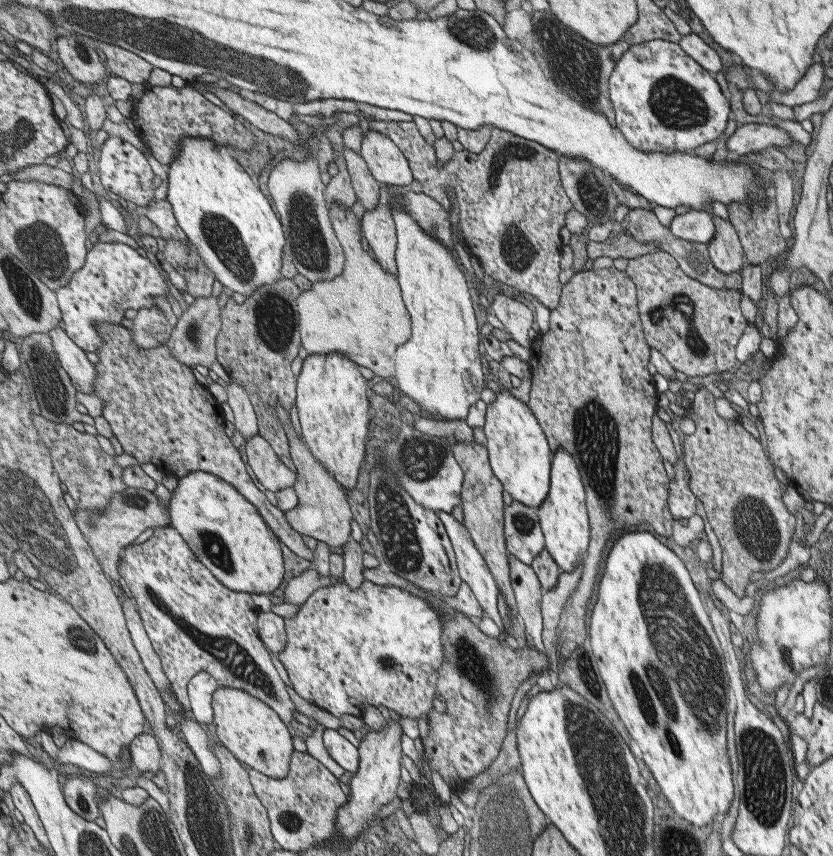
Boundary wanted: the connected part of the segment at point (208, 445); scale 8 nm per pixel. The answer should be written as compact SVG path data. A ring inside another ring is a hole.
M106 322L95 326L103 337L104 345L97 352L100 361L96 364L98 375L93 393L103 400L103 416L109 421L113 435L123 446L123 451L135 457L141 464L154 463L164 473L169 469L176 478L185 477L191 471L205 471L219 476L237 488L258 509L267 525L293 553L315 562L315 552L303 542L301 533L291 527L286 513L278 506L273 506L265 492L261 492L259 486L253 482L239 448L233 442L229 446L229 436L225 434L225 426L221 424L223 416L217 408L217 400L207 386L199 384L201 378L197 372L183 361L177 360L174 352L165 345L150 349L137 346L132 330L120 324Z

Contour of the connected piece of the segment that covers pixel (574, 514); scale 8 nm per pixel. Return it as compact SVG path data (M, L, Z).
M563 450L552 453L547 497L538 507L538 522L545 535L545 551L565 573L582 566L589 538L589 512L582 484L583 470L579 470L573 458L575 456L569 456Z

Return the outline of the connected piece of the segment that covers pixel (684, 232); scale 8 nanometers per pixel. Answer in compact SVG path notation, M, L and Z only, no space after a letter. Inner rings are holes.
M689 209L683 215L675 215L668 228L675 238L707 245L714 238L714 223L712 214Z

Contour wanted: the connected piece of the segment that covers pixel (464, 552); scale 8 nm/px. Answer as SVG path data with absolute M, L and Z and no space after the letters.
M438 511L436 516L442 523L455 558L459 578L469 586L476 598L483 616L491 619L500 630L503 629L503 619L498 614L498 585L491 576L486 562L475 549L470 533L457 522L453 516Z

